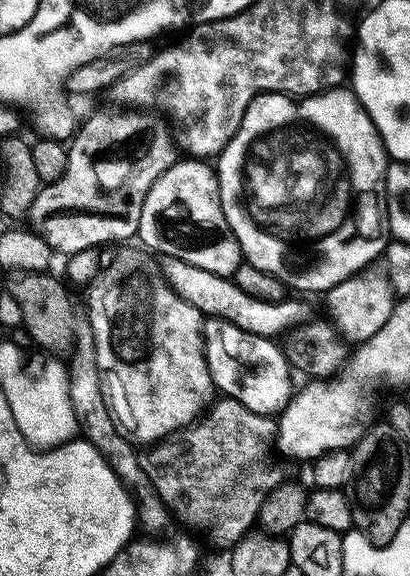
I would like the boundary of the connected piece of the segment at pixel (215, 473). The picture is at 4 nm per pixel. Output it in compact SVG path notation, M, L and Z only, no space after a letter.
M221 397L196 423L152 444L146 450L149 451L146 455L144 452L141 467L176 522L178 519L183 526L198 531L210 543L210 548L231 549L243 536L250 534L251 528L258 522L266 494L286 478L283 468L265 463L269 459L269 450L274 450L276 441L276 418L260 415L239 401Z

